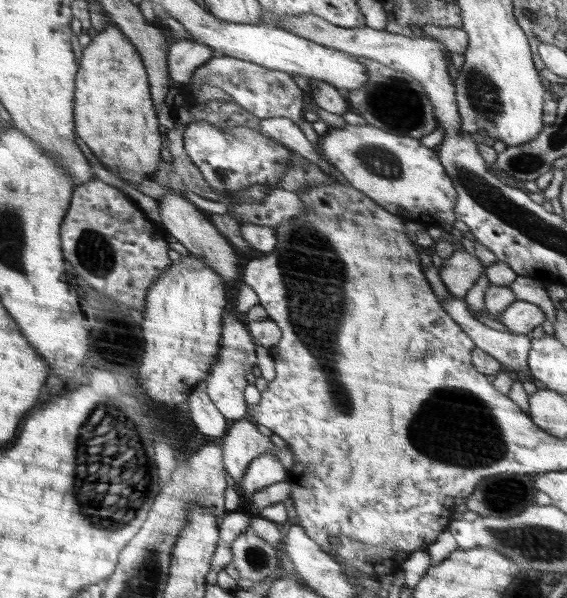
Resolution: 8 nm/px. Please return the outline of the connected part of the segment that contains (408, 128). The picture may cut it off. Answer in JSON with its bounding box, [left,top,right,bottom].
[342,57,438,139]

